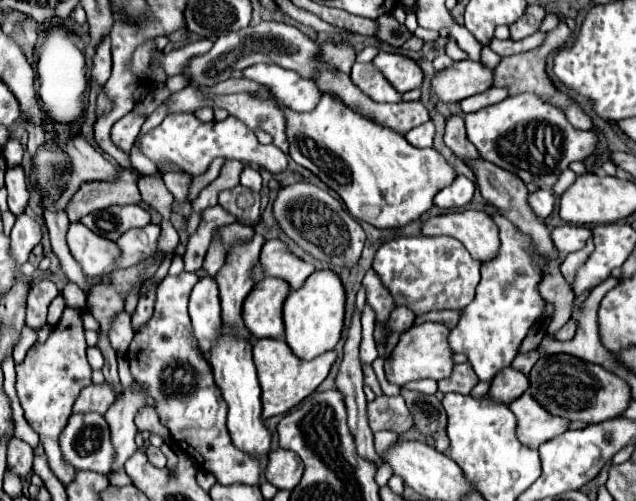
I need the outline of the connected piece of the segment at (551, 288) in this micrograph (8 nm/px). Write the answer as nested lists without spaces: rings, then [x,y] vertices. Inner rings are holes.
[[[558,256],[549,262],[550,276],[546,276],[539,283],[539,292],[545,301],[550,301],[555,307],[555,313],[547,333],[553,334],[571,318],[575,295],[560,272],[562,260]]]

